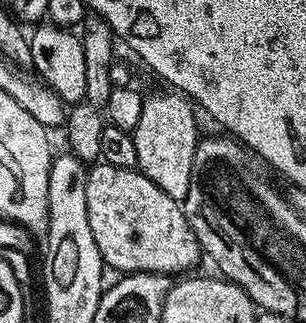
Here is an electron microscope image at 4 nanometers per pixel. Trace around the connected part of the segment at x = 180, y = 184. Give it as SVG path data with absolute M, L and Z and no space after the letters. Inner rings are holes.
M182 93L171 95L150 95L143 100L141 118L133 132L133 145L137 145L135 167L157 189L169 193L169 197L184 200L189 193L189 181L193 173L193 157L201 138L199 127L195 124L195 111L190 99Z

